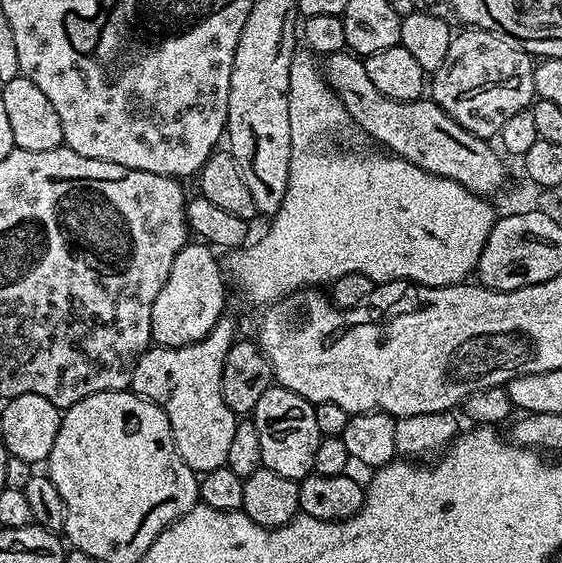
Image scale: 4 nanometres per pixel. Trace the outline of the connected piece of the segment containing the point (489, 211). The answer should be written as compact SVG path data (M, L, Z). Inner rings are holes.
M299 53L296 54L295 60L293 61L293 65L291 66L291 72L289 73L289 133L291 134L291 160L289 161L289 185L287 186L287 192L285 193L285 201L281 201L281 209L276 213L273 217L273 222L271 228L267 231L267 239L263 239L259 243L259 247L253 247L249 249L251 246L244 245L238 249L231 249L226 252L227 256L222 256L221 263L225 268L226 274L229 276L230 282L231 279L233 282L237 283L241 290L243 290L243 295L248 299L251 303L263 303L262 305L270 305L272 303L276 303L279 299L284 299L287 295L292 295L295 291L300 290L304 285L319 285L319 282L322 279L327 279L326 282L328 284L333 284L337 281L337 277L345 277L346 275L364 275L365 277L369 277L377 284L382 281L390 281L393 279L405 279L407 283L420 283L421 285L425 285L426 287L448 287L449 285L453 285L454 283L464 282L468 278L467 275L476 270L479 266L479 258L481 257L481 249L485 249L485 241L489 237L489 233L493 229L493 225L495 224L497 218L497 212L491 208L492 200L490 198L475 195L469 189L465 189L461 184L457 181L453 181L452 179L446 179L445 177L441 177L440 175L434 175L433 173L429 173L425 169L421 169L420 167L414 167L409 161L405 161L404 159L398 157L390 157L388 154L379 153L383 155L366 155L363 151L339 151L339 147L337 144L331 140L331 135L335 135L339 131L339 123L346 124L348 122L347 118L347 110L345 109L345 105L342 101L337 97L337 93L330 87L327 83L327 80L323 77L323 72L317 66L316 60L312 58L310 54L307 53Z

